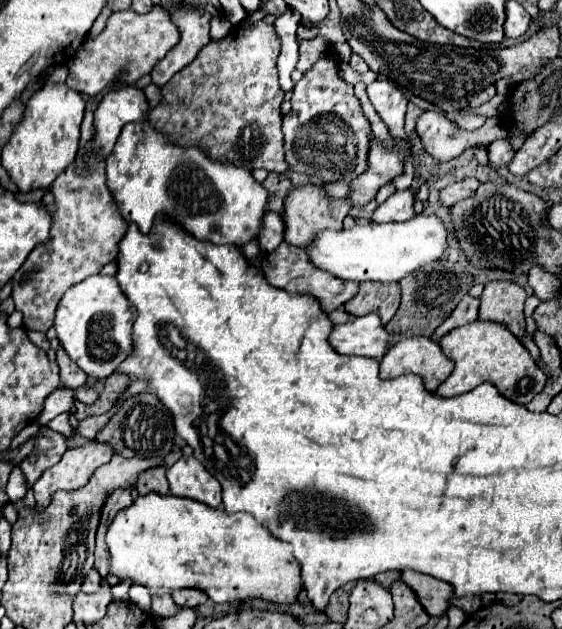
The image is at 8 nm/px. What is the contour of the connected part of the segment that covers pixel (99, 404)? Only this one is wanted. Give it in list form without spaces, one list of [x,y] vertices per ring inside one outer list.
[[[112,374],[106,378],[106,388],[104,392],[98,396],[98,400],[90,406],[82,404],[82,402],[76,402],[76,418],[82,420],[86,416],[92,416],[92,414],[104,414],[108,412],[124,394],[124,390],[130,386],[130,378],[126,374]]]

